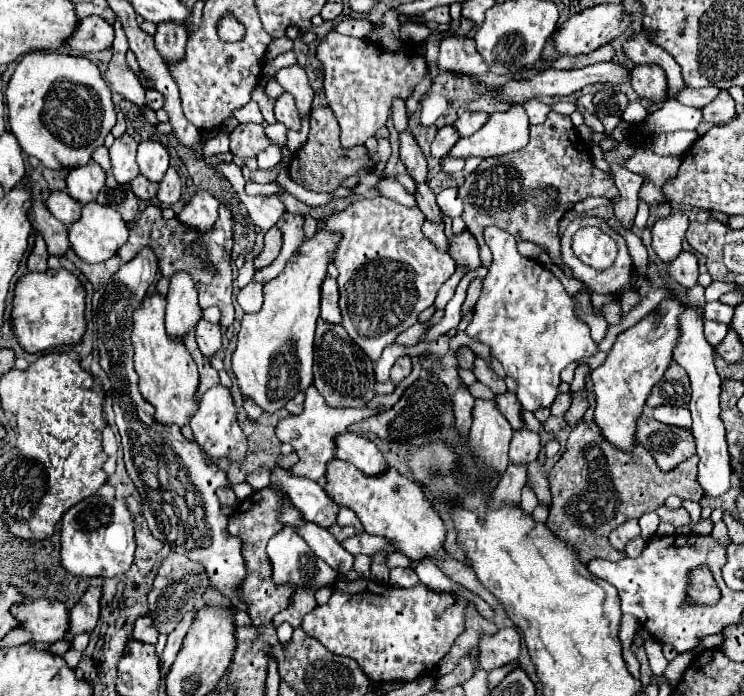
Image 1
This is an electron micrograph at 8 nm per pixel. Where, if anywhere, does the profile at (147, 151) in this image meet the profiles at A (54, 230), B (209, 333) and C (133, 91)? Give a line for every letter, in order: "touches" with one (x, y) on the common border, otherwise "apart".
A: apart
B: apart
C: apart

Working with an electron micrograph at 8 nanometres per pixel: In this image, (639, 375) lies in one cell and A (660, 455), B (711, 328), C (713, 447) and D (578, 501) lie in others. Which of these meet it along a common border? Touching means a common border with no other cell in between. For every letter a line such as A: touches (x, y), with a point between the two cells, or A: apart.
A: touches (636, 427)
B: apart
C: touches (680, 332)
D: touches (611, 443)

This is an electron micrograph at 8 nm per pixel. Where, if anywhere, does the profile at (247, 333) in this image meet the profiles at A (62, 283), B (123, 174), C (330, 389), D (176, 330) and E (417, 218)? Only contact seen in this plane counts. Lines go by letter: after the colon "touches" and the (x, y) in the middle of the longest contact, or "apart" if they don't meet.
A: apart
B: apart
C: touches (313, 351)
D: apart
E: touches (334, 234)

